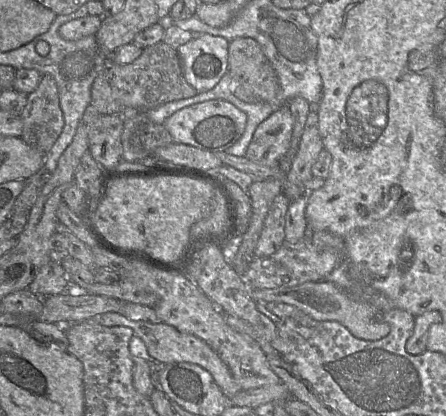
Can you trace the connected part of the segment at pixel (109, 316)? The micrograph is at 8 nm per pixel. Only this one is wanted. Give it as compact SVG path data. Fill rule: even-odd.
M107 312L95 317L94 319L101 325L107 327L125 326L131 328L134 335L141 338L145 343L149 355L156 362L163 364L187 362L201 366L212 375L214 381L228 400L241 391L226 363L204 340L195 335L182 333L173 326L163 322L150 323L133 321L117 312Z

